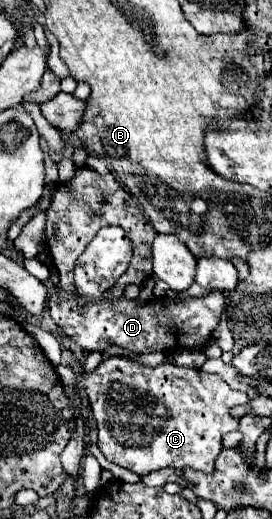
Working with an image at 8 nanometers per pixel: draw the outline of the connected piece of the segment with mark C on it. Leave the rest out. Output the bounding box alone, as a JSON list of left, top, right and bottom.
[67,356,247,476]

